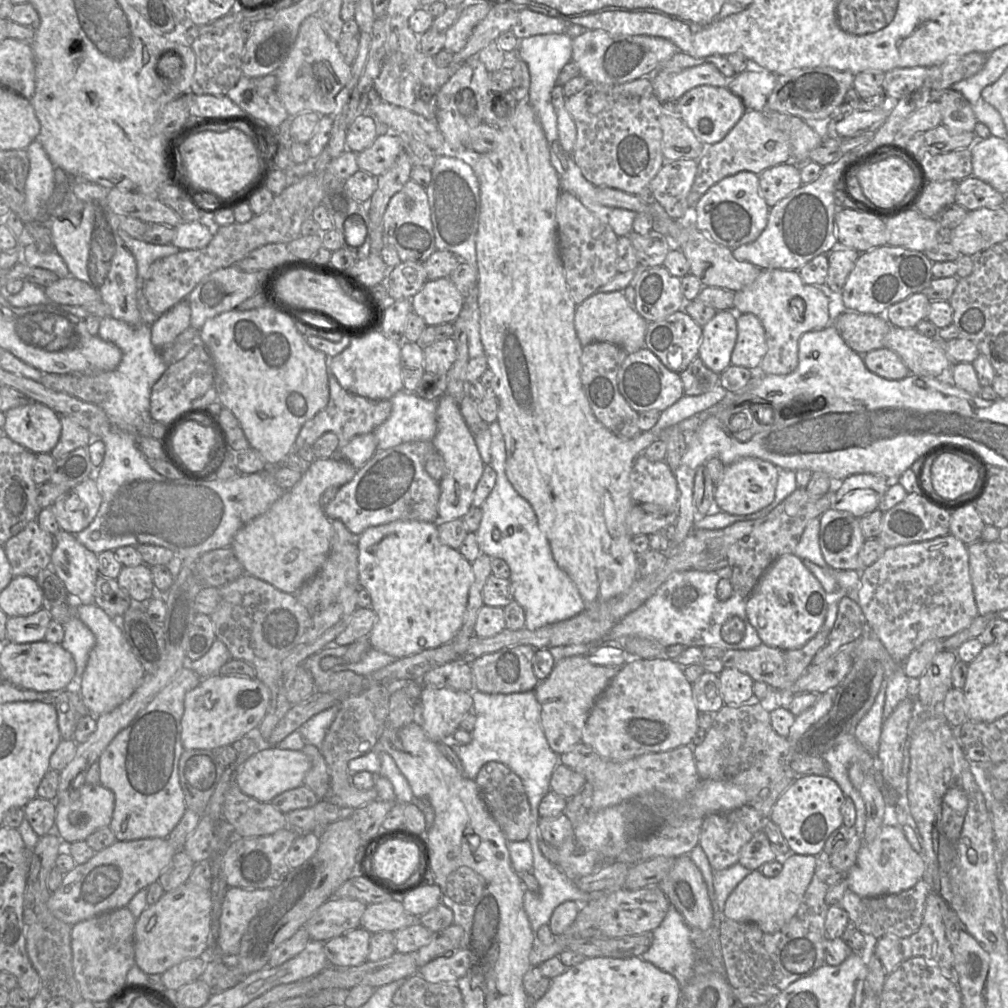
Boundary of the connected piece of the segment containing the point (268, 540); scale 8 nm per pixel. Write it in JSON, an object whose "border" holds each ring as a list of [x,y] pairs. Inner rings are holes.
{"border":[[[316,459],[310,463],[295,486],[285,490],[268,511],[251,520],[235,534],[231,548],[245,574],[263,580],[280,591],[296,594],[300,587],[321,569],[331,550],[332,523],[321,506],[321,495],[332,486],[341,487],[348,483],[356,472],[356,468],[342,459]]]}

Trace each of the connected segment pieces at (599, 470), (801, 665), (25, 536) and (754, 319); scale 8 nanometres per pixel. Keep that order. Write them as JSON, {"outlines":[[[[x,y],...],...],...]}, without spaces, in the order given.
{"outlines":[[[[528,100],[518,101],[515,113],[509,123],[499,127],[497,144],[487,153],[478,153],[470,149],[462,149],[452,153],[472,167],[480,186],[480,215],[476,235],[476,261],[478,272],[478,308],[480,312],[480,337],[487,358],[488,368],[494,374],[492,391],[495,394],[499,410],[497,422],[505,441],[506,475],[513,488],[529,502],[534,510],[539,529],[549,541],[553,558],[557,565],[571,578],[576,585],[585,609],[597,607],[631,587],[637,579],[637,555],[632,549],[632,539],[626,528],[626,517],[634,502],[630,492],[630,472],[637,457],[662,435],[654,435],[644,431],[635,438],[622,438],[608,430],[594,415],[581,382],[580,357],[583,346],[576,334],[574,317],[577,305],[572,300],[564,273],[564,267],[559,253],[558,224],[556,204],[562,191],[560,177],[551,164],[549,145],[536,115]]],[[[824,625],[817,634],[804,646],[797,649],[780,649],[770,647],[762,643],[761,645],[746,650],[727,650],[720,658],[724,668],[736,668],[747,673],[754,681],[766,683],[770,689],[781,690],[790,688],[791,685],[802,675],[806,668],[812,663],[816,653],[826,642],[829,632]]],[[[37,520],[28,523],[4,544],[13,576],[35,579],[41,570],[50,567],[54,546],[54,536],[42,529]]],[[[752,313],[737,314],[737,339],[731,355],[731,364],[759,369],[766,352],[766,334],[758,317]]]]}

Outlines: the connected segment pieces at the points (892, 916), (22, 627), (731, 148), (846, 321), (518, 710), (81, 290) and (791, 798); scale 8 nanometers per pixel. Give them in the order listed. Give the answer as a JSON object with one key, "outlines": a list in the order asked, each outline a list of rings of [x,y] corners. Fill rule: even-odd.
{"outlines":[[[[844,879],[832,886],[825,895],[828,906],[837,906],[845,910],[849,921],[863,935],[876,939],[884,936],[906,938],[914,934],[921,926],[927,896],[931,893],[930,885],[921,879],[912,888],[898,894],[889,894],[872,898],[863,898],[852,892]]],[[[43,608],[28,616],[8,617],[6,639],[18,644],[42,641],[51,620],[51,616]]],[[[745,110],[740,120],[719,142],[707,146],[697,160],[694,182],[687,197],[689,209],[695,207],[704,193],[717,182],[739,172],[756,175],[773,166],[791,161],[791,143],[784,132],[772,127],[766,112]]],[[[846,312],[831,321],[844,342],[863,355],[885,346],[885,336],[892,326],[885,315]]],[[[534,690],[509,694],[472,691],[476,722],[468,744],[451,744],[460,759],[466,777],[475,779],[480,768],[489,761],[505,764],[523,782],[530,808],[531,824],[538,822],[538,807],[550,790],[550,779],[559,755],[550,748],[541,726],[540,704]]],[[[72,276],[59,278],[45,287],[44,292],[52,301],[72,306],[88,306],[102,301],[94,288]]],[[[799,775],[772,807],[769,818],[778,825],[791,853],[817,856],[829,835],[843,824],[841,806],[846,799],[839,785],[827,775]]]]}

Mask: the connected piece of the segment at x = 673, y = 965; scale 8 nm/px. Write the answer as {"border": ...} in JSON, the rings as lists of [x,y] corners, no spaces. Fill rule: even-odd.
{"border":[[[670,905],[659,927],[652,931],[652,944],[641,958],[671,974],[682,987],[693,977],[698,962],[698,950],[690,934],[683,916]]]}

